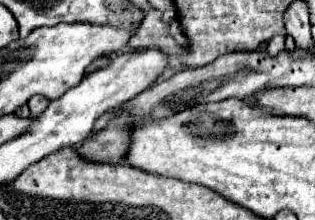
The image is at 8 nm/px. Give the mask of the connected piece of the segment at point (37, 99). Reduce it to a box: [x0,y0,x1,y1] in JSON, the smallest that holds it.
[29,95,49,115]

